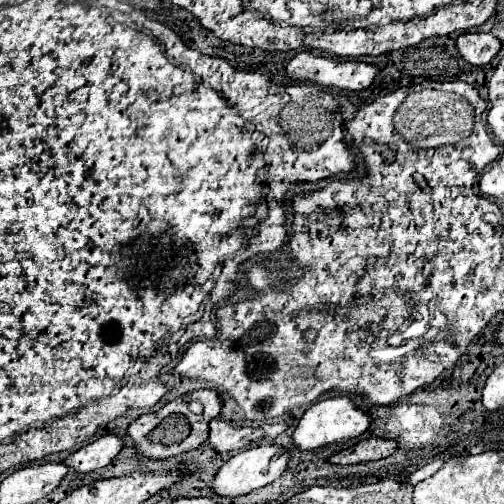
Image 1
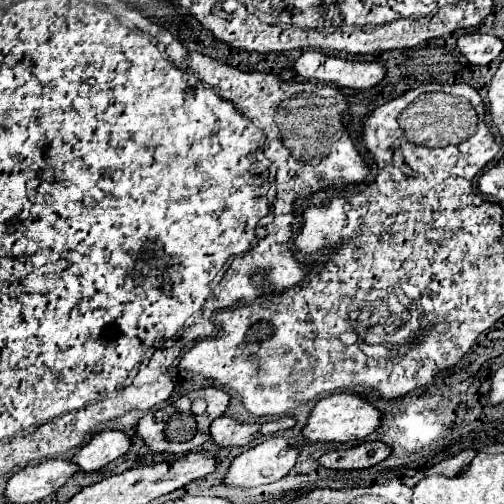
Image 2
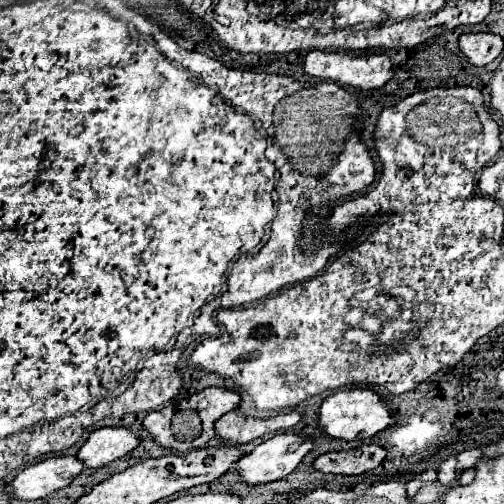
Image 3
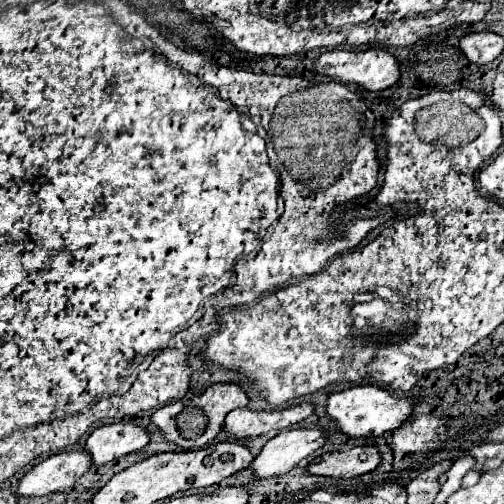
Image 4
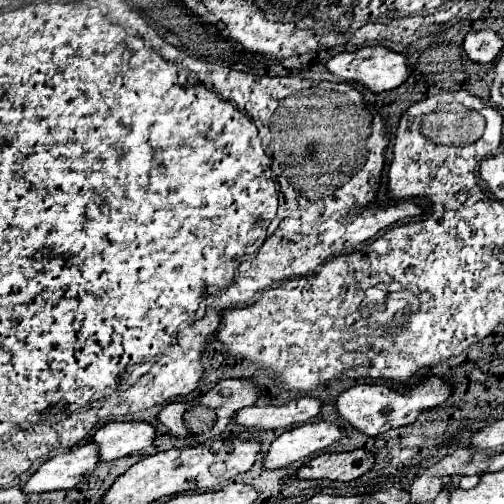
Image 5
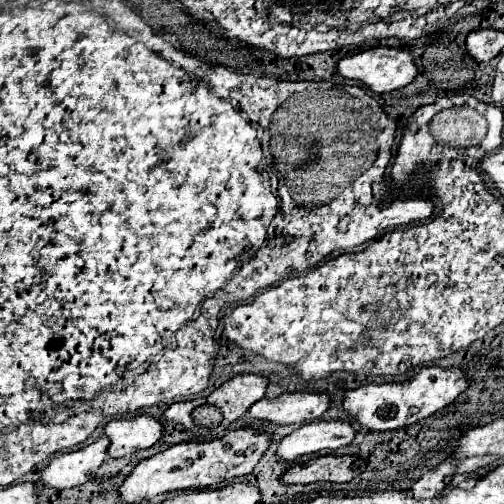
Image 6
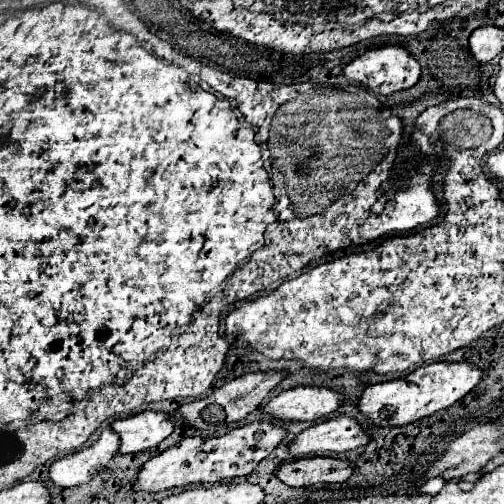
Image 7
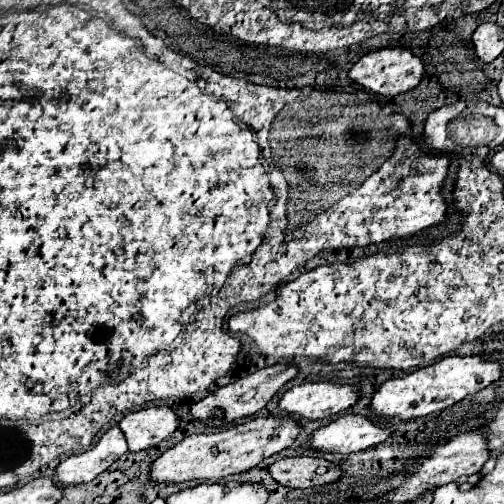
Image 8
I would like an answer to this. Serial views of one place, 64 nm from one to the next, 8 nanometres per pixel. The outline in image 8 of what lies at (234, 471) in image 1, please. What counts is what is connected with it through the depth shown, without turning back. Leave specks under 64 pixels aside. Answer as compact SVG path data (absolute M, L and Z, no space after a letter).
M344 414L328 426L318 428L310 438L310 446L320 452L350 454L384 442L392 432L394 428L378 426L366 416Z

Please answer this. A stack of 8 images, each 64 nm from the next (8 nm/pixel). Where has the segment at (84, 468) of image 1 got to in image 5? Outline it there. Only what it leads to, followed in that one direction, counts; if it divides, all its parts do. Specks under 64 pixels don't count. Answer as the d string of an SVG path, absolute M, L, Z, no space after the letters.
M142 420L108 422L94 434L94 444L100 448L100 460L116 460L132 452L148 448L156 438L156 428Z

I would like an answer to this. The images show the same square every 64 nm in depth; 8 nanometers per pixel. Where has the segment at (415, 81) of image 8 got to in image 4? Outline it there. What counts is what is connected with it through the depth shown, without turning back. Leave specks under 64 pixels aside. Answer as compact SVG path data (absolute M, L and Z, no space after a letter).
M368 48L368 50L358 50L358 52L346 52L346 50L334 50L334 52L324 52L320 58L314 62L314 70L338 80L338 82L354 82L364 86L366 90L386 90L394 86L400 80L400 66L398 60L386 52L384 48Z

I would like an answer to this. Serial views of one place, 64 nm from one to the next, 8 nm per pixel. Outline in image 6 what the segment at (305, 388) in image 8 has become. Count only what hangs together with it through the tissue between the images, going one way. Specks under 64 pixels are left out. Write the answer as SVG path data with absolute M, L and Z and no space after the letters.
M296 390L284 392L276 398L262 398L248 410L248 416L268 420L274 424L304 424L320 418L328 408L328 394Z

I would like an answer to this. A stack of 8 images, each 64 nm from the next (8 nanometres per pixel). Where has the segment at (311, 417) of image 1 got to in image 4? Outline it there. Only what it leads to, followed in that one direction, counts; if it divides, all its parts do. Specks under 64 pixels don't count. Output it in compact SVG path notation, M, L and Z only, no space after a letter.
M354 386L342 392L336 392L328 398L328 416L336 422L336 426L352 436L382 436L388 430L394 430L402 426L410 416L416 406L418 398L416 396L394 396L388 390L380 386Z

